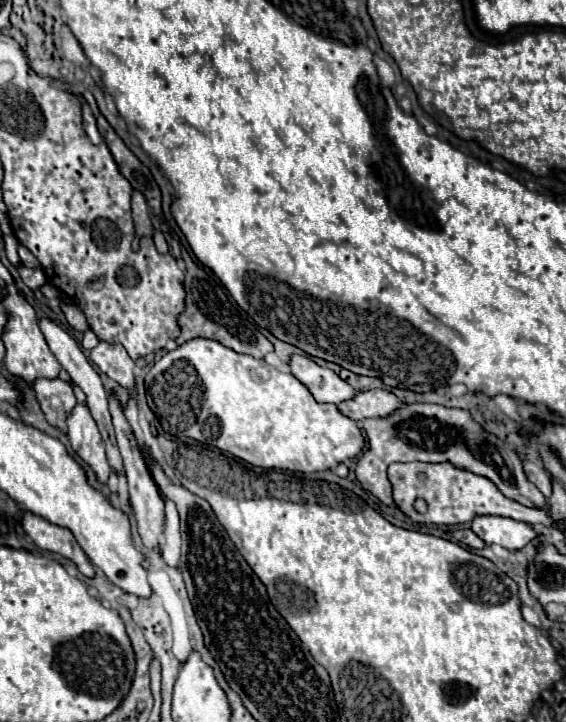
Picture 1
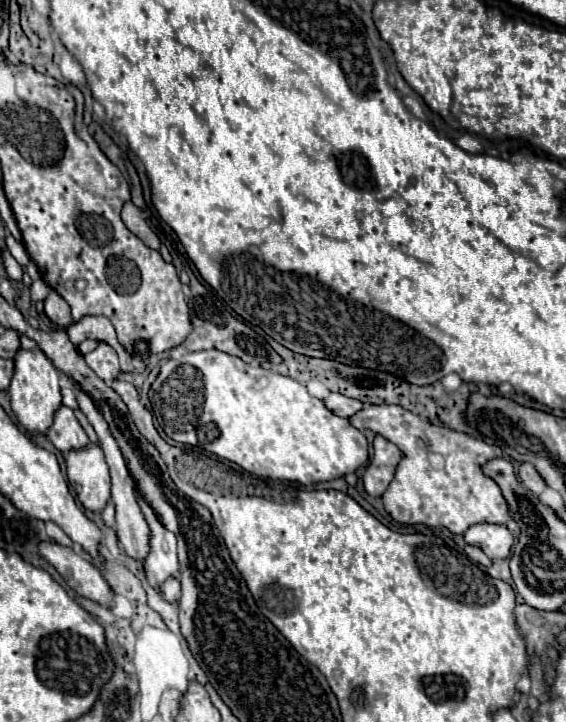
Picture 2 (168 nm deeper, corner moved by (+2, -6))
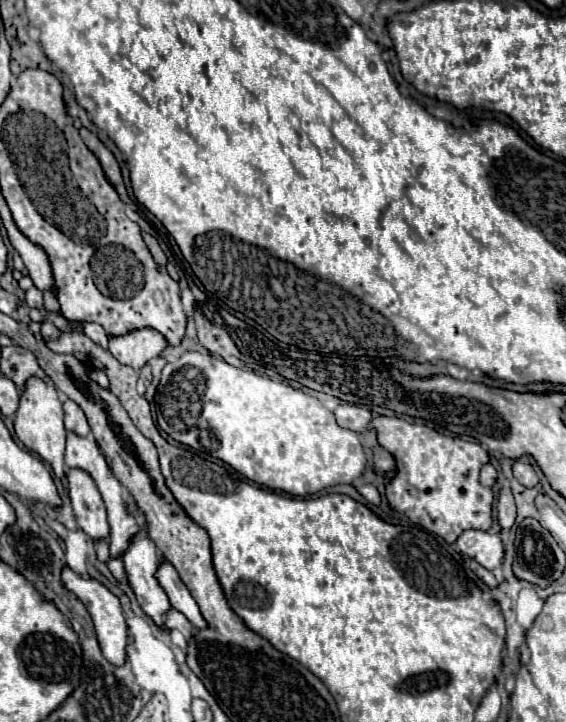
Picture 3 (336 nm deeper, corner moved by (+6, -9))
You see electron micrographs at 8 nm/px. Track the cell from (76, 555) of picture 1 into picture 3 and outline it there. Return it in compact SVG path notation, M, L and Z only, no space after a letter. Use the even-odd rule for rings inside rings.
M66 567L62 571L62 581L66 585L68 591L72 591L88 609L92 621L94 621L94 629L96 629L96 637L98 637L98 643L100 643L100 649L102 649L102 655L116 667L122 667L124 661L126 661L126 647L128 647L128 627L126 627L126 621L124 621L124 613L122 613L122 607L120 607L120 601L114 593L110 593L100 581L96 579L82 579L80 575L76 575L70 567Z

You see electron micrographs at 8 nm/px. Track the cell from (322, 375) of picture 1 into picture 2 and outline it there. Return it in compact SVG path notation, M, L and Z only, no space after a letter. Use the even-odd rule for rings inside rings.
M330 394L326 400L324 400L326 408L332 410L336 416L340 418L350 418L354 412L358 412L362 408L362 402L360 400L354 400L354 398L348 398L344 394Z

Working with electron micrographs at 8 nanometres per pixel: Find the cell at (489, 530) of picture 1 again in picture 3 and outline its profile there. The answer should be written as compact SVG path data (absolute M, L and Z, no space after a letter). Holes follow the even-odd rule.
M464 531L456 543L456 551L462 551L470 559L478 561L486 569L498 569L502 565L504 547L500 535L490 535L486 531Z

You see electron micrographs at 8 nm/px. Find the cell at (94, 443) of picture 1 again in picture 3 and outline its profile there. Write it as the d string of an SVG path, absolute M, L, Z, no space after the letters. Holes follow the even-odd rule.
M68 469L66 477L68 477L68 493L72 499L72 509L78 527L94 541L108 539L106 507L102 505L102 497L92 477L82 469Z

